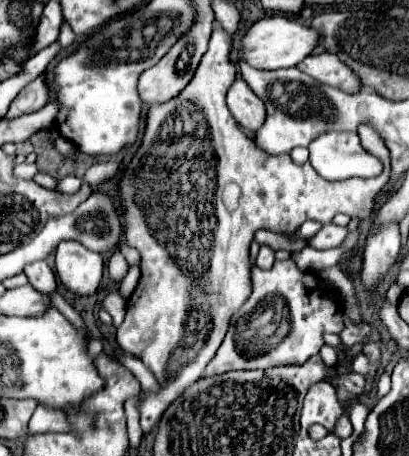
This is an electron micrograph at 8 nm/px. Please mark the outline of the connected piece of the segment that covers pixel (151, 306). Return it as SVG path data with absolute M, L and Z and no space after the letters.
M217 27L211 33L209 49L203 55L193 81L189 81L189 85L173 101L149 107L143 141L129 165L123 169L115 193L115 203L123 223L123 237L141 253L143 273L127 301L127 315L117 327L117 343L125 353L139 355L161 387L159 391L141 391L137 409L143 435L153 433L165 409L201 377L225 337L229 317L245 303L245 297L249 297L249 245L253 241L253 233L257 229L266 229L284 234L309 219L325 225L337 213L365 219L373 211L375 195L385 187L385 183L389 183L391 177L389 149L379 133L365 123L357 127L361 145L383 163L383 173L373 179L355 177L329 183L319 177L309 163L297 165L289 155L269 157L267 153L261 153L239 129L225 105L225 93L235 81L235 67L229 61L229 53L231 37Z

